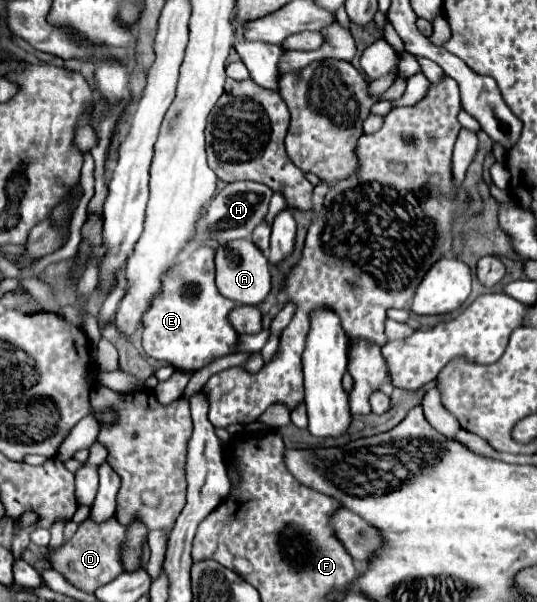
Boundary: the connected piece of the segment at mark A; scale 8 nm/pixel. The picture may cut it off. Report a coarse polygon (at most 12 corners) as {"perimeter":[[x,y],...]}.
{"perimeter":[[251,239],[215,249],[219,293],[257,305],[271,291],[269,261]]}

